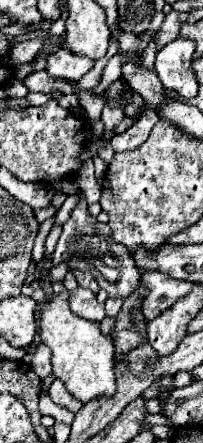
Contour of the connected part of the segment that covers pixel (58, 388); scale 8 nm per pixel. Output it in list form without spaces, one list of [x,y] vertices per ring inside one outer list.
[[[54,380],[54,382],[52,382],[48,394],[50,394],[50,398],[52,398],[58,406],[68,408],[70,412],[78,412],[78,410],[84,406],[84,404],[82,404],[80,400],[76,400],[70,392],[66,392],[66,388],[64,388],[64,384],[62,384],[60,380]]]

